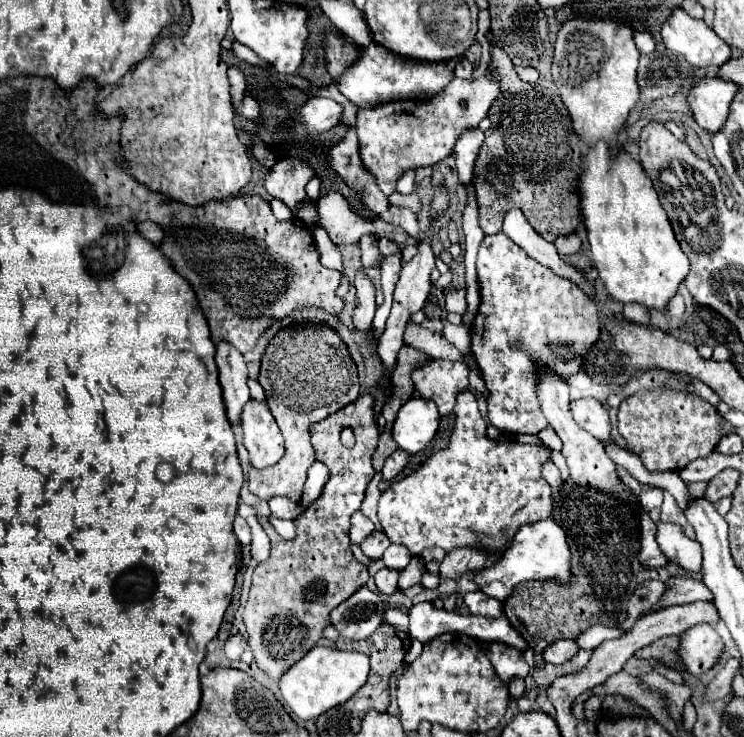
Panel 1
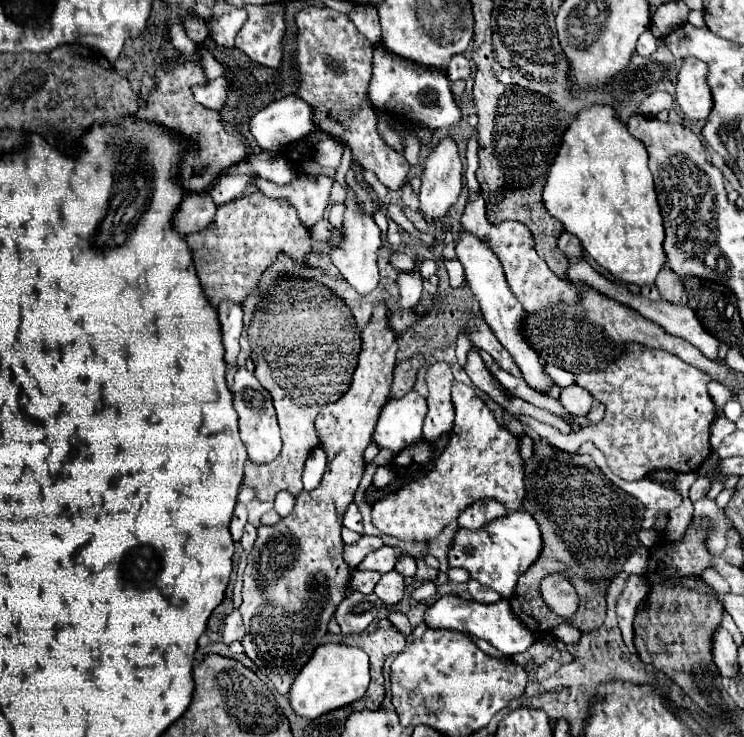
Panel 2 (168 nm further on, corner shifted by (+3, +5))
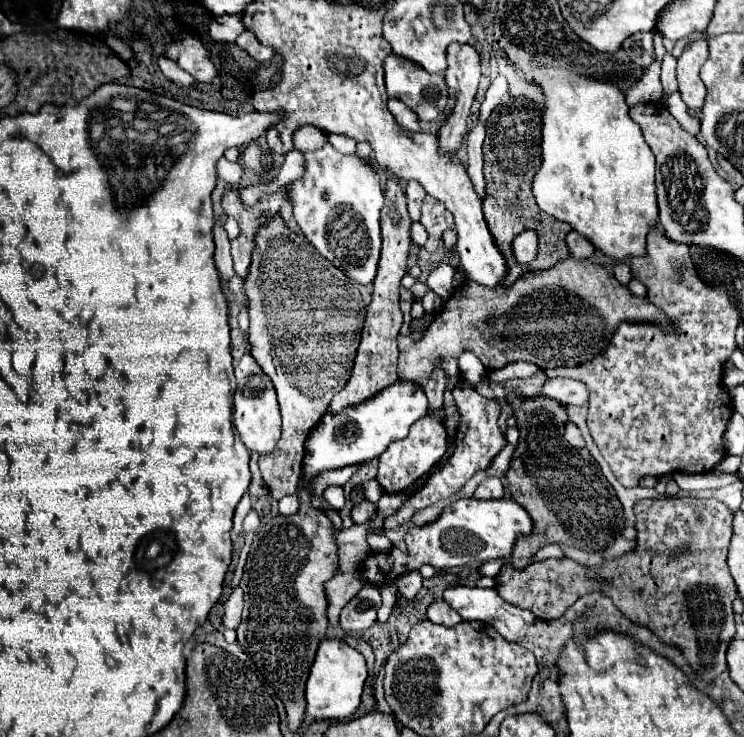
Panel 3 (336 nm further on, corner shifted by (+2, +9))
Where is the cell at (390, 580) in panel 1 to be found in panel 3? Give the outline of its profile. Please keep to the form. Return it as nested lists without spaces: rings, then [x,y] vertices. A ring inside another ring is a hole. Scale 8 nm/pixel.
[[[338,572],[332,580],[326,584],[326,594],[328,594],[328,620],[330,626],[338,626],[338,616],[340,610],[354,598],[356,592],[362,588],[362,580],[358,580],[358,572],[348,572],[342,574]]]

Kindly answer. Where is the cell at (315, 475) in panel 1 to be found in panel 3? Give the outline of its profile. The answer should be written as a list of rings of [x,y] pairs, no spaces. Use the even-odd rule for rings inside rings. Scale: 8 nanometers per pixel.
[[[398,380],[392,386],[388,386],[384,392],[378,392],[376,396],[372,396],[370,400],[358,406],[344,408],[334,416],[324,414],[304,444],[306,448],[302,462],[304,474],[314,478],[326,470],[336,470],[378,458],[388,448],[390,442],[406,438],[410,426],[416,420],[420,420],[426,412],[428,412],[428,400],[424,390],[418,384]]]

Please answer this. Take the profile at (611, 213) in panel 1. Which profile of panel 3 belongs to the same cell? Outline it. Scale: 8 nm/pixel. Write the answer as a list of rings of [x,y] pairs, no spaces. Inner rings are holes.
[[[538,66],[538,68],[534,68],[534,80],[546,94],[546,108],[544,108],[544,114],[542,114],[542,122],[544,122],[544,126],[542,126],[542,166],[536,172],[534,184],[532,184],[536,204],[540,206],[540,210],[554,216],[556,220],[570,224],[572,230],[576,230],[586,240],[590,240],[596,250],[600,250],[604,256],[614,258],[616,262],[624,262],[626,258],[646,256],[646,236],[658,224],[658,202],[656,202],[656,182],[654,182],[654,154],[652,154],[650,146],[646,144],[638,124],[632,122],[632,118],[628,116],[628,104],[626,104],[624,94],[614,84],[596,82],[592,78],[578,76],[578,74],[574,74],[570,70],[562,70],[562,68]]]

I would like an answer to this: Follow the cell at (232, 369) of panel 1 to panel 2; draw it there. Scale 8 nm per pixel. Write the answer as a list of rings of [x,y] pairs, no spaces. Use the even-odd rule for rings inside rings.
[[[221,302],[219,308],[219,322],[223,332],[223,346],[225,346],[225,362],[235,364],[235,358],[239,354],[239,336],[243,330],[243,308],[235,302]]]

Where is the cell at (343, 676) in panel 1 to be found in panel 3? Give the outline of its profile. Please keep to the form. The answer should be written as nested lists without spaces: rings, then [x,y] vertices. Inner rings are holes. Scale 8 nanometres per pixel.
[[[322,640],[306,682],[306,714],[312,718],[350,718],[360,706],[366,676],[366,660],[356,648],[342,640]]]

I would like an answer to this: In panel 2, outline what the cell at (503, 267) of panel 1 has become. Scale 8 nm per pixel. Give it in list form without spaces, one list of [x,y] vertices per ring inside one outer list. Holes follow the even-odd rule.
[[[481,192],[477,194],[475,200],[469,200],[465,206],[465,212],[461,216],[461,224],[465,230],[471,230],[477,236],[483,236],[485,242],[489,242],[489,248],[493,248],[493,252],[497,252],[509,288],[511,292],[517,296],[517,300],[523,304],[523,308],[527,308],[527,312],[541,312],[547,308],[557,306],[559,302],[565,300],[565,304],[575,304],[577,302],[577,286],[569,284],[565,278],[555,276],[549,266],[539,258],[539,254],[535,252],[535,240],[531,230],[521,224],[521,222],[501,222],[501,224],[489,224],[485,220],[485,200],[481,198]]]

